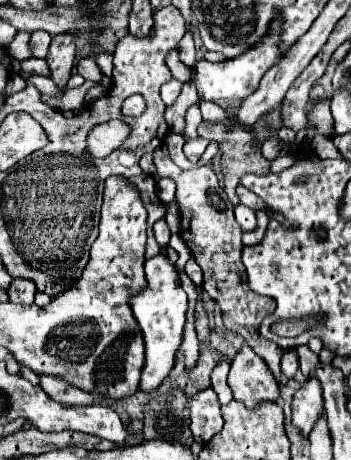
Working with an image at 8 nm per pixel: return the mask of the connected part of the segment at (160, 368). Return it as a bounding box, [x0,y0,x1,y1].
[130,254,188,392]

